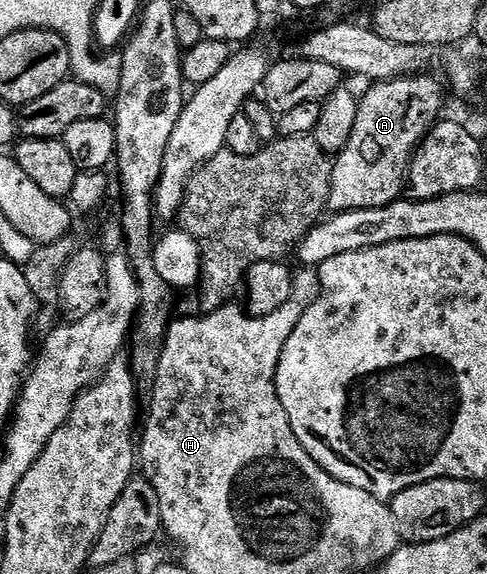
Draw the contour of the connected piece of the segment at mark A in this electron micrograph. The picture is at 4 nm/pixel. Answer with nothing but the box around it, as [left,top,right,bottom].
[327,71,443,214]

